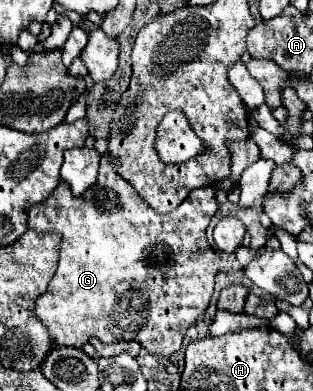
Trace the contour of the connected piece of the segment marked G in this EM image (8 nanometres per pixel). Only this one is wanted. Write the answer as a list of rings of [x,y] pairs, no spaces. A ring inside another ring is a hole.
[[[102,155],[98,183],[90,187],[90,191],[82,197],[74,197],[68,183],[60,181],[46,203],[38,203],[30,209],[28,229],[62,235],[58,271],[54,273],[48,291],[36,299],[34,313],[58,347],[80,349],[90,337],[98,337],[102,343],[124,339],[138,341],[154,355],[168,357],[182,347],[188,327],[206,311],[214,293],[214,275],[220,269],[220,261],[206,239],[206,227],[218,210],[216,189],[212,185],[194,189],[178,209],[158,215],[150,211],[134,187],[116,171],[118,165],[118,159]],[[134,289],[142,295],[134,295]]]

